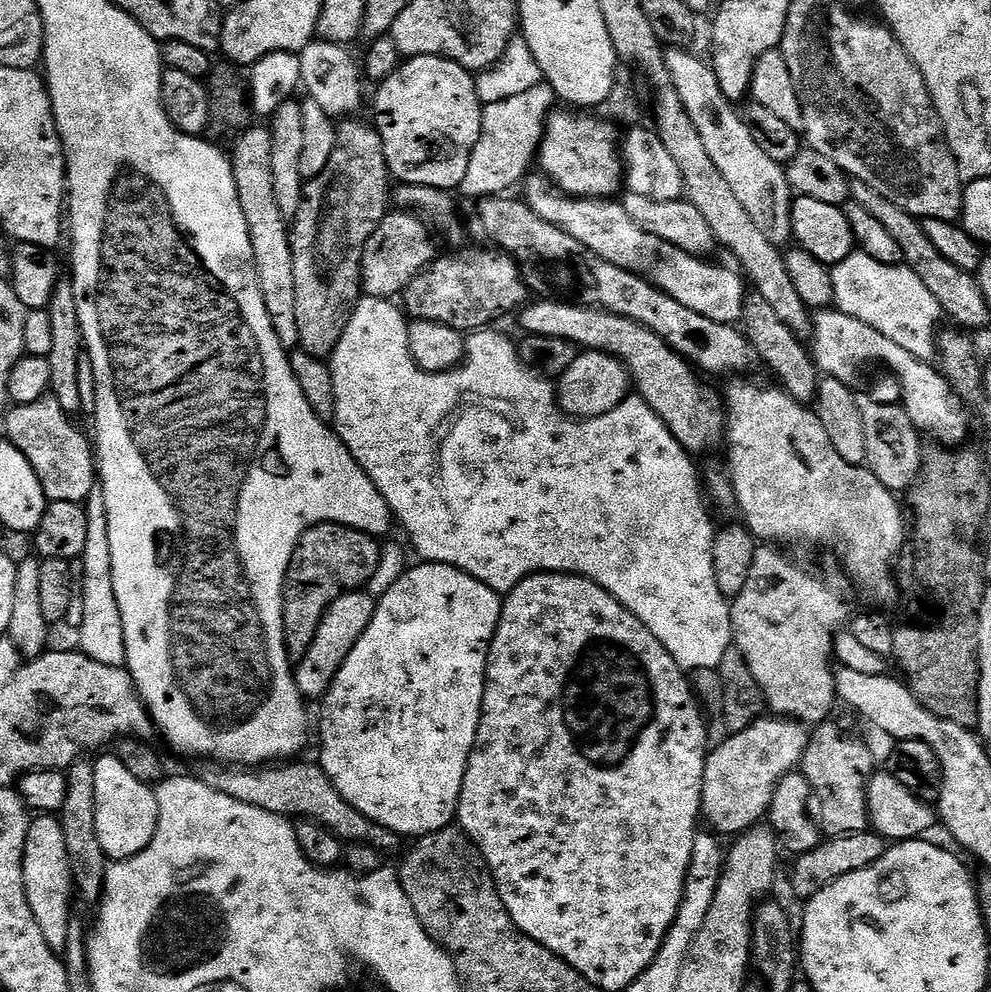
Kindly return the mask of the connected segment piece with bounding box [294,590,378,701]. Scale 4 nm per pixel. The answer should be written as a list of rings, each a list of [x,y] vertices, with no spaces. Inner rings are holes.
[[[357,590],[344,592],[329,604],[323,616],[319,617],[316,631],[311,633],[312,645],[309,646],[304,661],[301,664],[297,663],[294,668],[296,688],[301,696],[309,701],[319,701],[323,697],[332,684],[332,679],[346,662],[350,650],[354,650],[358,638],[362,638],[362,634],[370,626],[377,603],[377,597],[372,597],[368,590]]]

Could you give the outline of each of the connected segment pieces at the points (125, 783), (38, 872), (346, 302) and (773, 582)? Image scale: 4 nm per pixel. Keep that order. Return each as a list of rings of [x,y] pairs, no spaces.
[[[119,757],[98,759],[93,763],[95,792],[95,832],[99,845],[111,861],[129,860],[144,852],[152,844],[153,836],[160,825],[160,807],[155,791],[147,784],[140,783],[127,770]]]
[[[37,815],[28,826],[28,837],[22,862],[26,902],[30,904],[30,910],[46,938],[46,942],[57,954],[63,953],[70,930],[70,922],[74,915],[74,909],[72,909],[72,892],[74,896],[72,863],[68,857],[66,838],[61,828],[61,821],[55,815]]]
[[[356,118],[339,121],[336,130],[336,149],[326,164],[326,170],[304,185],[304,191],[295,205],[296,217],[290,220],[292,261],[294,262],[294,296],[298,298],[298,334],[300,348],[311,356],[328,358],[342,338],[352,309],[362,296],[360,267],[366,242],[370,234],[382,223],[390,211],[390,173],[384,157],[384,147],[379,132],[371,123],[363,124]]]
[[[760,546],[757,547],[756,553],[754,554],[754,562],[750,566],[750,574],[746,578],[746,594],[741,595],[739,598],[733,599],[731,601],[730,607],[732,610],[732,639],[734,641],[734,648],[735,651],[741,652],[744,655],[744,661],[746,662],[746,666],[750,670],[750,674],[754,678],[754,682],[757,684],[757,686],[760,688],[761,694],[764,695],[764,703],[767,705],[767,707],[770,709],[771,707],[773,708],[774,711],[773,713],[779,714],[781,717],[784,718],[791,718],[794,720],[799,720],[801,724],[805,726],[815,726],[818,724],[823,724],[825,721],[829,719],[828,716],[832,712],[832,703],[835,705],[837,703],[838,697],[836,694],[836,678],[834,675],[834,649],[836,646],[836,633],[841,631],[849,623],[850,620],[850,611],[848,612],[848,592],[846,589],[844,589],[844,584],[845,581],[843,579],[840,580],[835,580],[834,577],[832,576],[819,576],[818,573],[816,572],[811,572],[810,569],[808,568],[803,568],[802,565],[800,564],[795,564],[794,561],[791,560],[790,557],[787,556],[786,553],[784,552],[779,552],[778,549],[779,547],[776,546]]]

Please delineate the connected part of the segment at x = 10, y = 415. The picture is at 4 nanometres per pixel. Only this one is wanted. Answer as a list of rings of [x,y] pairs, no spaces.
[[[51,394],[38,398],[38,402],[17,404],[7,413],[4,428],[15,451],[21,452],[38,474],[42,490],[51,502],[74,502],[84,504],[98,484],[98,469],[94,459],[94,444],[84,437],[73,417],[62,410],[58,398]]]

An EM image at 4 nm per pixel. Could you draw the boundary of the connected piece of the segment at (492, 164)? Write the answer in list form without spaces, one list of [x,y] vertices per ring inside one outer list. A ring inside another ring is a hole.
[[[530,91],[518,98],[490,103],[481,109],[482,126],[478,142],[466,166],[466,178],[459,186],[461,193],[465,192],[468,196],[476,196],[475,198],[487,198],[511,193],[511,188],[516,183],[521,183],[529,171],[528,157],[531,154],[533,157],[534,143],[538,144],[543,139],[543,127],[546,123],[545,112],[532,108],[536,104],[536,95],[535,91]]]

